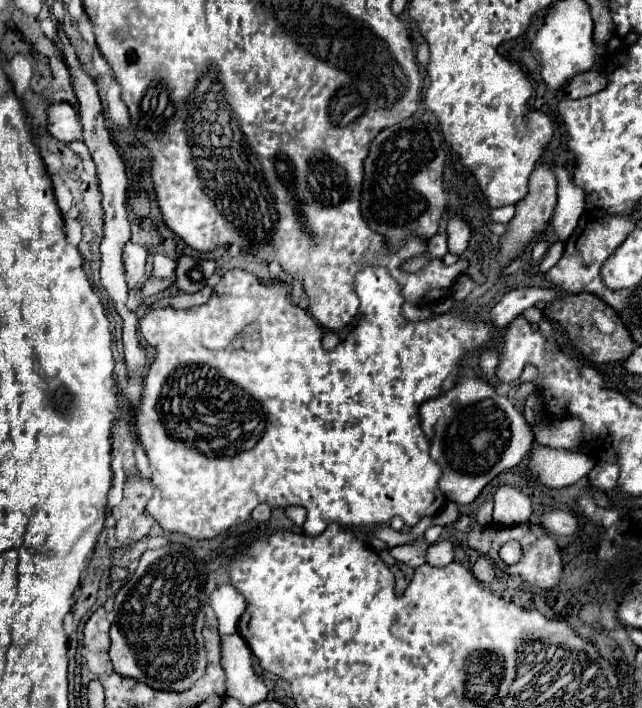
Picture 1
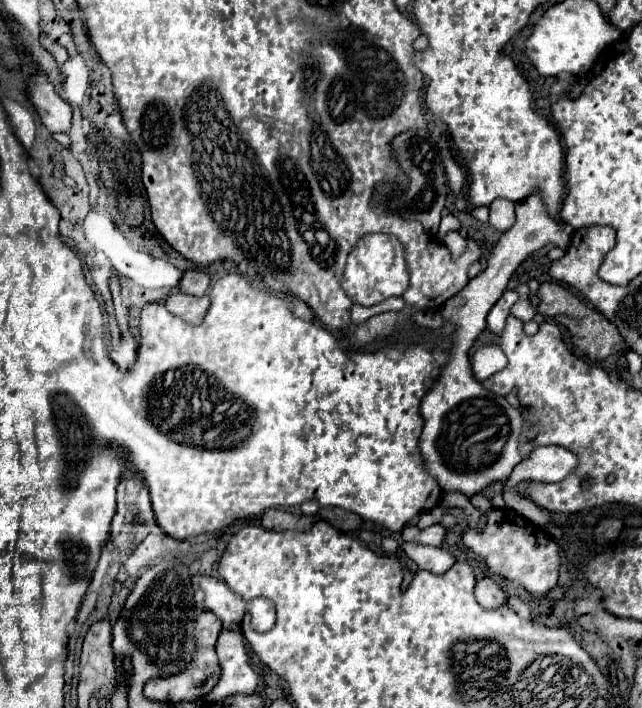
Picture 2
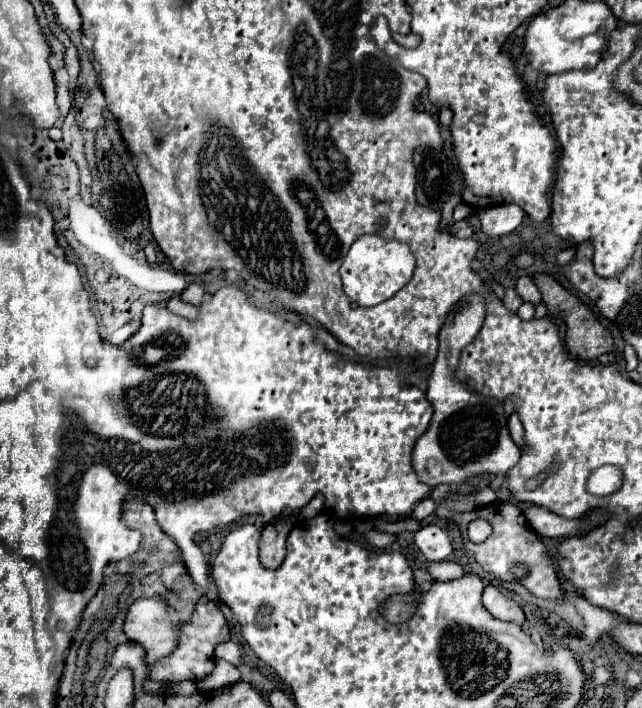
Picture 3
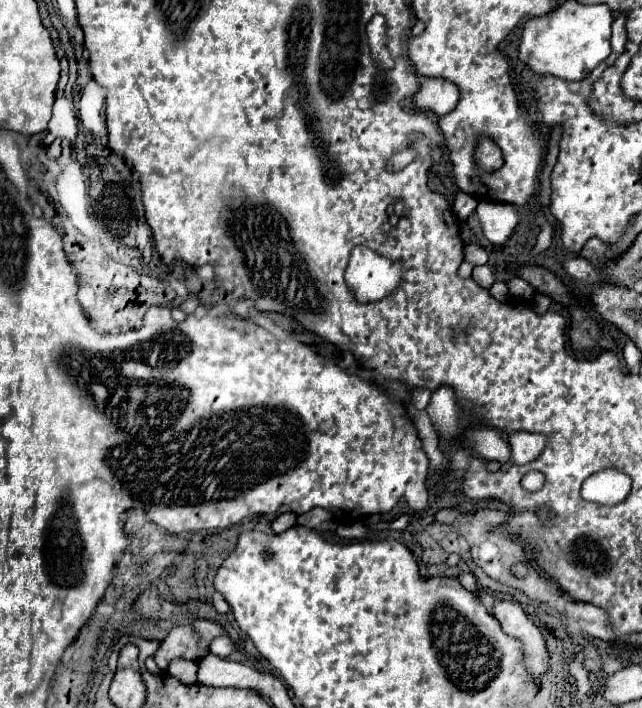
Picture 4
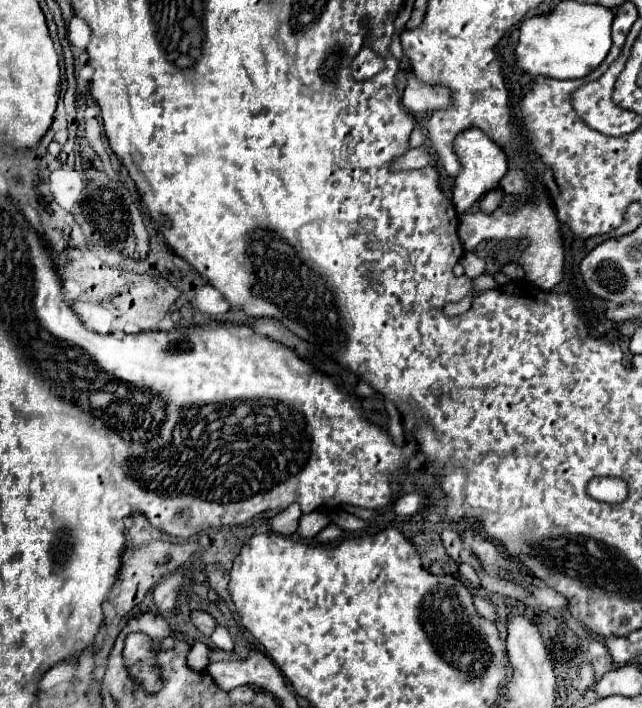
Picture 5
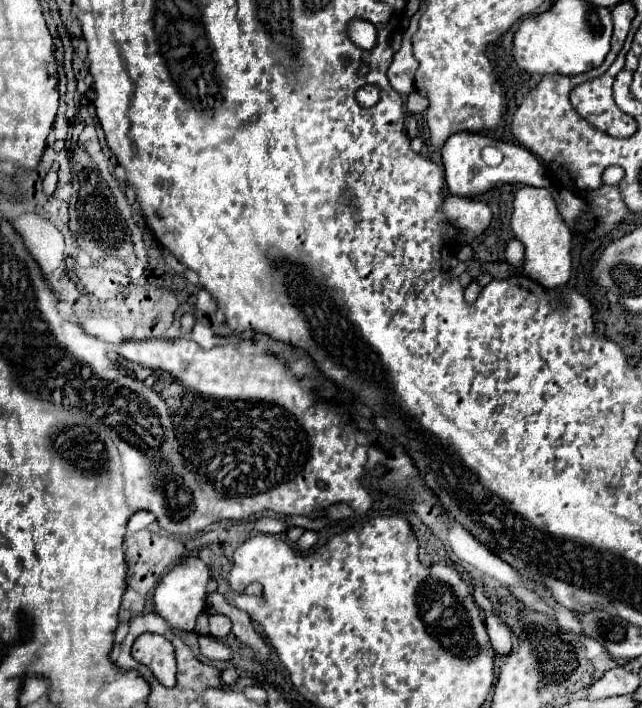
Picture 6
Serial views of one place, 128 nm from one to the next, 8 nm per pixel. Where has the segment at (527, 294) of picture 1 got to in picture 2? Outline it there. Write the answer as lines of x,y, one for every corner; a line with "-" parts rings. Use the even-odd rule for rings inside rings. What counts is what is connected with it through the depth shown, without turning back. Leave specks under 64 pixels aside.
506,290
502,294
502,298
494,304
494,308
488,312
488,330
492,330
494,334
500,334
504,324
506,324
506,318
510,314
510,306
518,300
518,294
514,290
-
482,346
472,356
472,370
478,380
486,380
506,366
506,356
498,346

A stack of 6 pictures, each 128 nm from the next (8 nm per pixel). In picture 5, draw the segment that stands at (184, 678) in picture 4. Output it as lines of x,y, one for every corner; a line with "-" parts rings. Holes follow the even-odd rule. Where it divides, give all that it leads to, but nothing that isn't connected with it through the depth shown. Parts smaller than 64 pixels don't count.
194,642
188,654
188,666
196,668
196,672
202,672
208,666
208,654
210,654
210,648
204,642

